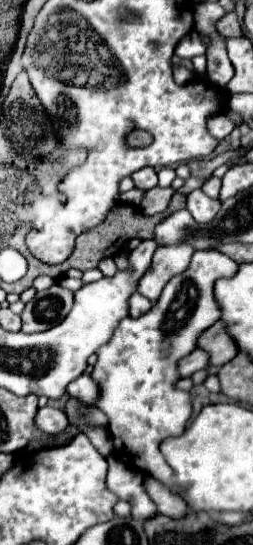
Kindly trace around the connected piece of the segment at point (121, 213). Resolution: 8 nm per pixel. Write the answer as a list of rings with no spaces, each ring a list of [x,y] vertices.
[[[176,192],[176,200],[170,202],[168,210],[164,210],[162,214],[156,214],[156,216],[144,216],[144,214],[142,214],[138,208],[134,208],[132,204],[120,202],[118,208],[112,208],[112,212],[108,214],[106,222],[102,222],[102,224],[96,226],[94,230],[82,232],[82,234],[76,238],[76,248],[74,248],[72,256],[70,256],[66,262],[58,264],[58,274],[64,276],[70,268],[78,268],[78,270],[82,270],[82,272],[92,270],[92,268],[98,266],[98,262],[100,262],[102,258],[116,256],[120,250],[124,250],[124,246],[126,246],[126,242],[128,242],[130,238],[142,238],[142,240],[154,238],[154,228],[156,228],[156,224],[160,224],[164,218],[168,218],[170,214],[174,214],[176,210],[184,208],[184,206],[186,206],[186,196],[182,196],[182,194],[178,194],[178,192]]]

